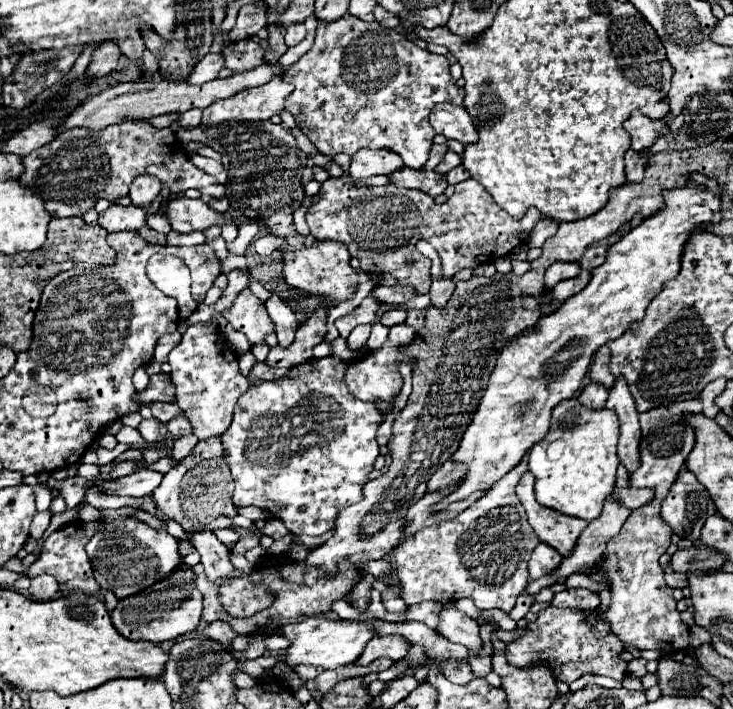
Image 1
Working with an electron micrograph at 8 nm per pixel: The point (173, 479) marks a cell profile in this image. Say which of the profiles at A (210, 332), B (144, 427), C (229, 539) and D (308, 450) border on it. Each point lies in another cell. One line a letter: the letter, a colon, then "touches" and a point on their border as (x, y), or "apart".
A: touches (210, 437)
B: apart
C: touches (222, 528)
D: touches (223, 458)

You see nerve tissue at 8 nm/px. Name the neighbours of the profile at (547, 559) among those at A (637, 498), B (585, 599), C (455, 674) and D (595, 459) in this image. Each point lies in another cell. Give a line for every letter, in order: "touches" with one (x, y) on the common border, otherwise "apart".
A: apart
B: apart
C: apart
D: apart

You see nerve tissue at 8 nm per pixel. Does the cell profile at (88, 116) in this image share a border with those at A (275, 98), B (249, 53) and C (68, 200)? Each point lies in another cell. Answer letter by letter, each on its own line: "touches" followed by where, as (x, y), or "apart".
A: touches (241, 91)
B: touches (249, 70)
C: touches (103, 128)

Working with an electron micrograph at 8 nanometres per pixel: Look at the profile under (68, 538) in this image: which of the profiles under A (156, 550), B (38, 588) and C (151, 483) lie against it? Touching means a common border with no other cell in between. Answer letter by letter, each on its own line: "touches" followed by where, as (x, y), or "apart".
A: touches (90, 559)
B: touches (53, 577)
C: apart

